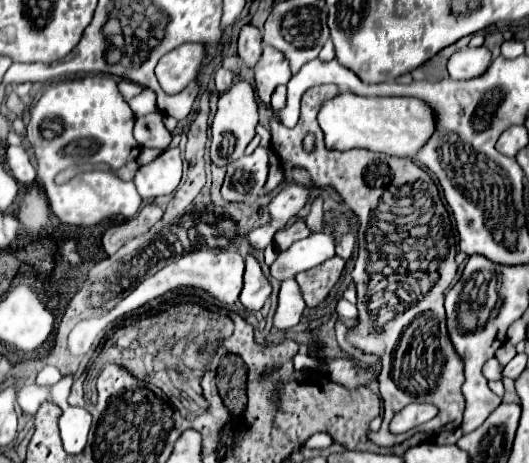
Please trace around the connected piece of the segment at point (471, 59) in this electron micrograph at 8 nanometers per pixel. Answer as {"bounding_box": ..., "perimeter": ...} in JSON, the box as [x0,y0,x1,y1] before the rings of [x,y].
{"bounding_box":[447,46,491,80],"perimeter":[[[465,46],[451,54],[447,60],[447,70],[453,80],[467,80],[481,76],[491,64],[491,52],[485,46],[471,48]]]}

